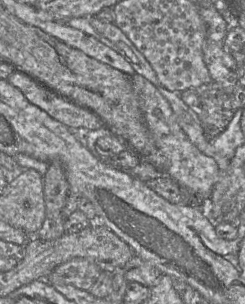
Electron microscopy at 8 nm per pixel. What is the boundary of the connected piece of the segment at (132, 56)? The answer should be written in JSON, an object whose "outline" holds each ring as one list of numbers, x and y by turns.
{"outline":[[96,16,72,18,67,23,122,54,130,62,136,73,147,78,157,88,161,86,151,64,115,23,103,22]]}

